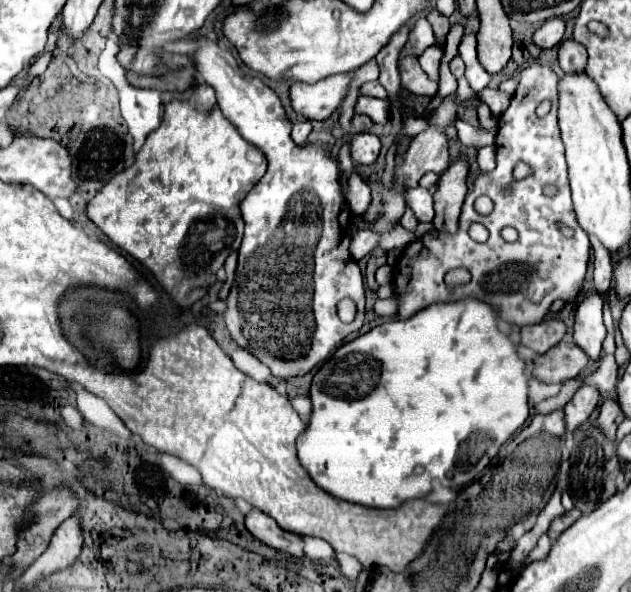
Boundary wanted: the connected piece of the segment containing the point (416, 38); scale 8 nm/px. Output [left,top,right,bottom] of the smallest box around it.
[400,18,436,58]

